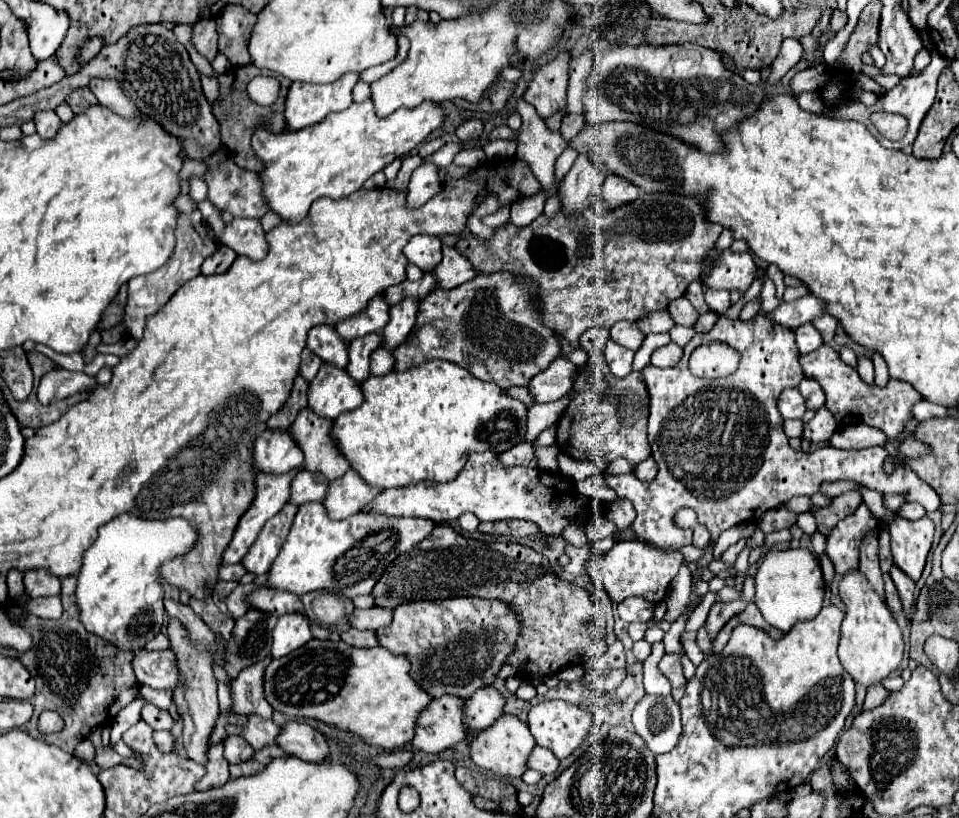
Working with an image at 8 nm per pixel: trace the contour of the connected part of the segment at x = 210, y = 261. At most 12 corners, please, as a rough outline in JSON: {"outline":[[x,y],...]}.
{"outline":[[218,247],[202,263],[202,273],[226,273],[236,255],[228,247]]}

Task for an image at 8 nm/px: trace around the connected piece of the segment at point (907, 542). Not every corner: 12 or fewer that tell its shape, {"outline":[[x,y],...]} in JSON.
{"outline":[[928,517],[888,525],[894,565],[918,581],[932,547]]}

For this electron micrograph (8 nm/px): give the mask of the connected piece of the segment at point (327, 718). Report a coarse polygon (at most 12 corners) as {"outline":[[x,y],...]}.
{"outline":[[312,639],[264,697],[394,751],[432,701],[406,659]]}

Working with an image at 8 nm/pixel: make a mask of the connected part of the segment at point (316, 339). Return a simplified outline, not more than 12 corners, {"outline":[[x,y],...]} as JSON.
{"outline":[[334,327],[310,329],[306,347],[322,363],[346,369],[348,345]]}

